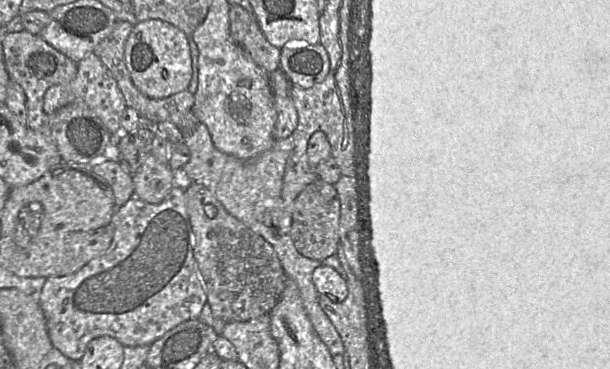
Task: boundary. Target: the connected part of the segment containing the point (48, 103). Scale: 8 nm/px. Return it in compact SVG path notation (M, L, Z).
M93 52L77 62L77 75L74 80L47 89L44 94L43 110L51 114L72 102L84 102L115 138L122 133L120 119L127 108L124 96L112 73Z

